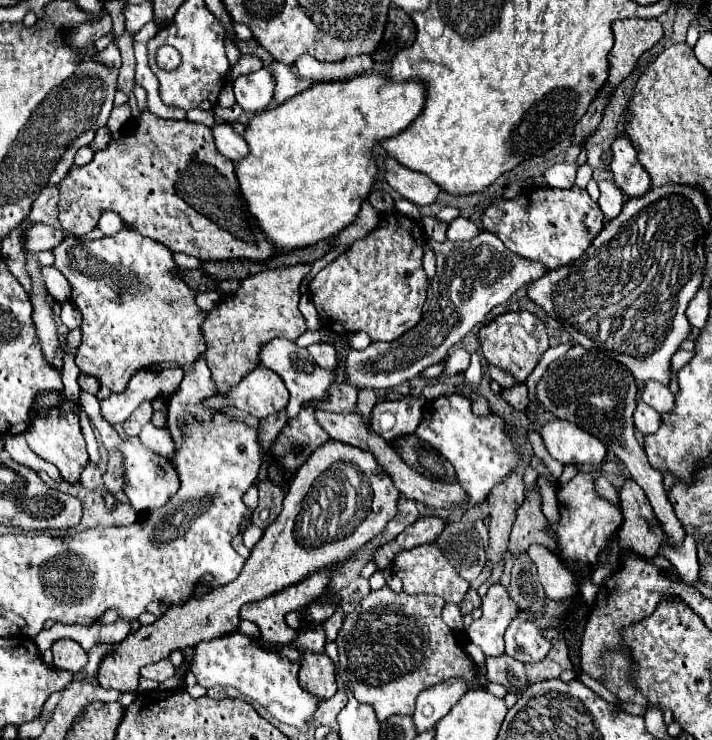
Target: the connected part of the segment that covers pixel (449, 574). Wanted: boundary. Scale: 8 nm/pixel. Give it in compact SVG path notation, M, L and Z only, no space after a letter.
M434 544L416 546L412 550L398 554L392 564L392 574L402 580L402 586L404 586L402 590L406 594L436 594L436 596L444 598L446 602L460 604L468 590L468 582L456 574L456 570L450 566L450 562L446 562L444 554Z

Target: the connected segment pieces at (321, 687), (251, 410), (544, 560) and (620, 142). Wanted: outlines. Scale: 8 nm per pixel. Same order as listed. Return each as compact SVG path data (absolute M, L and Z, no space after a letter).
M304 652L304 660L300 664L300 686L320 700L328 700L336 694L336 676L334 664L324 654Z
M266 366L254 368L236 388L232 388L226 396L210 396L202 402L202 406L212 410L222 410L224 406L236 406L256 418L266 418L270 414L278 414L286 408L288 394L282 378L268 370Z
M532 544L528 548L528 556L532 558L532 562L538 568L540 582L542 582L548 598L564 600L564 598L570 598L576 594L572 574L562 564L556 564L556 556L548 548L544 548L540 544Z
M616 138L612 144L612 162L610 162L610 172L614 176L616 186L626 194L626 196L640 196L644 194L652 182L648 172L640 166L636 158L636 150L630 144L628 138Z

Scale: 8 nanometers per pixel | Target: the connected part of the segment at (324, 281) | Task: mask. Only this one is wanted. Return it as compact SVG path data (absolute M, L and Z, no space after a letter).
M384 214L380 228L364 240L352 244L348 252L322 268L312 284L310 296L318 310L322 328L336 336L366 332L372 342L394 342L422 318L428 278L422 268L422 250L426 244L424 228L418 220L402 214Z

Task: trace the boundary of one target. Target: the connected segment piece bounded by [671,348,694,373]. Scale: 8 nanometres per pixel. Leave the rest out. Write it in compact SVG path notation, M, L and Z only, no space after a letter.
M680 348L671 359L671 370L674 373L678 373L678 371L685 366L693 356L694 352Z

